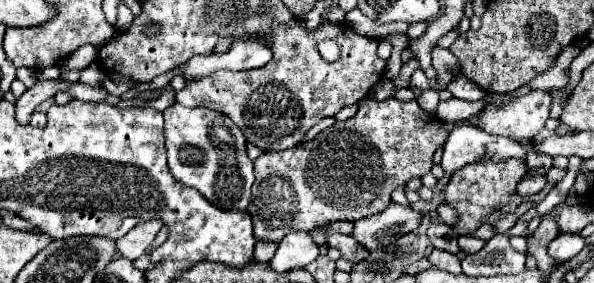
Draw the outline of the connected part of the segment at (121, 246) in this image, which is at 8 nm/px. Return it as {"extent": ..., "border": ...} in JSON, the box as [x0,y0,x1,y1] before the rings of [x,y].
{"extent":[115,221,163,261],"border":[[[141,221],[125,237],[117,239],[115,247],[121,255],[135,261],[145,253],[145,249],[151,245],[151,241],[155,239],[155,235],[159,233],[161,227],[163,227],[161,221]]]}

